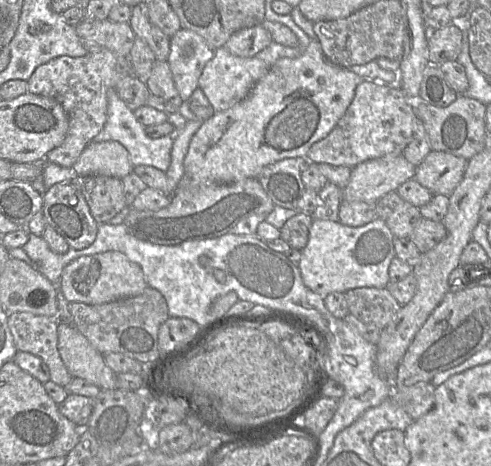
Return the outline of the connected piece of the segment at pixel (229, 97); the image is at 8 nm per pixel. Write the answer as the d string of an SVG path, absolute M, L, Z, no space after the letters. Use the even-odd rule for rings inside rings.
M221 46L215 50L213 57L204 66L198 79L198 87L203 91L215 112L224 111L245 98L269 68L256 56L249 58L235 56Z

